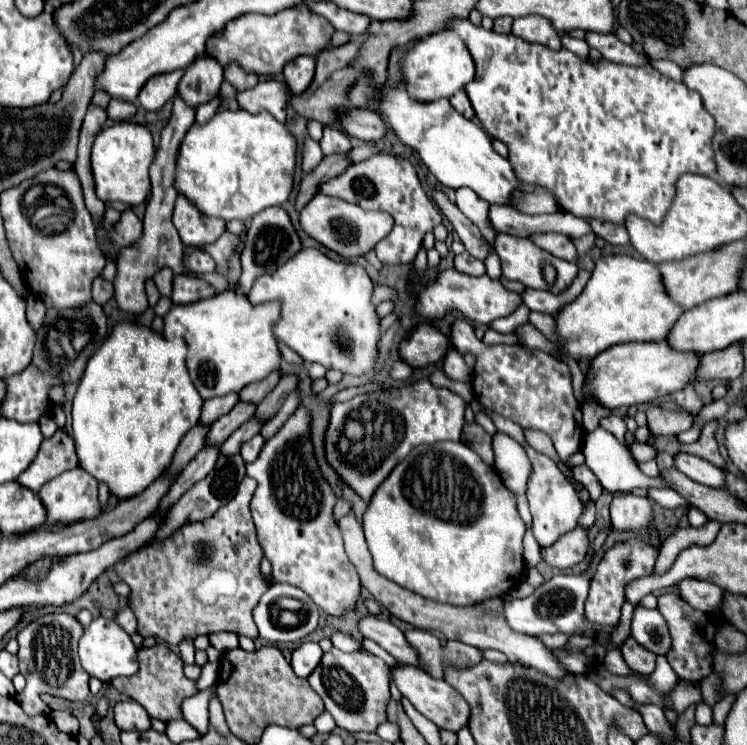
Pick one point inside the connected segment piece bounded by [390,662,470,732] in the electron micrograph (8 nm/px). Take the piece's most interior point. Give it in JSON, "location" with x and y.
{"location":[436,699]}

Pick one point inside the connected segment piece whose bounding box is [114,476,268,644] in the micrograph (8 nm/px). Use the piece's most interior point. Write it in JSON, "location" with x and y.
{"location":[205,578]}

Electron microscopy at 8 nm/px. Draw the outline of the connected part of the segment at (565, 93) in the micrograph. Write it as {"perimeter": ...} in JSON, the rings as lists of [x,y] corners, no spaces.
{"perimeter":[[[454,20],[452,28],[462,36],[466,46],[470,48],[470,54],[474,56],[476,62],[476,78],[466,86],[468,98],[476,110],[476,116],[480,118],[484,130],[504,142],[508,146],[508,160],[514,168],[514,174],[520,182],[530,184],[530,186],[542,186],[548,190],[558,206],[578,218],[598,218],[604,222],[614,222],[614,224],[624,224],[628,214],[636,214],[638,218],[650,220],[652,224],[660,226],[666,212],[670,210],[674,196],[676,196],[676,182],[682,174],[692,172],[692,174],[706,174],[706,176],[716,176],[716,162],[714,162],[714,148],[712,148],[712,138],[714,138],[714,118],[702,104],[702,96],[690,88],[686,88],[682,82],[676,82],[652,66],[628,66],[628,64],[618,64],[600,58],[598,62],[592,62],[590,58],[580,58],[574,52],[560,48],[558,52],[546,48],[544,44],[520,40],[520,36],[514,34],[496,34],[494,30],[484,30],[482,26],[474,26],[470,20]]]}

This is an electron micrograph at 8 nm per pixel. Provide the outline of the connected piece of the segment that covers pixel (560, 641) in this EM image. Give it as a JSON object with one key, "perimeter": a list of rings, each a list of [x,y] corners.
{"perimeter":[[[546,634],[546,636],[538,636],[548,648],[556,650],[556,648],[562,648],[566,642],[568,642],[568,634]]]}

